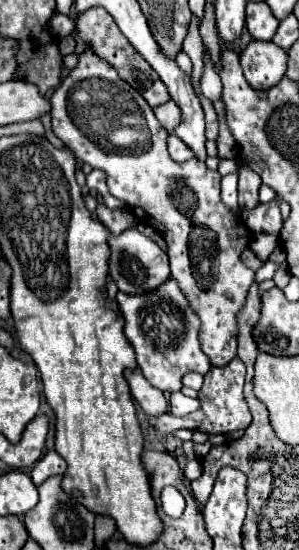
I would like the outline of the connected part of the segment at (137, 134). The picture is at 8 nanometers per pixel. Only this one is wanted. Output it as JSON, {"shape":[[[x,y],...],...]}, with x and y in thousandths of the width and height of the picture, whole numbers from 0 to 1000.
{"shape":[[[308,89],[268,96],[254,125],[241,125],[207,155],[181,165],[167,191],[174,235],[214,256],[214,264],[254,275],[254,285],[301,304],[348,311],[368,351],[415,365],[441,384],[488,387],[475,395],[495,409],[548,409],[515,416],[548,427],[575,504],[595,511],[642,565],[669,580],[669,631],[716,667],[763,664],[789,649],[796,569],[823,555],[829,525],[849,515],[849,493],[836,493],[803,475],[809,449],[829,445],[836,424],[809,398],[742,373],[736,315],[702,311],[682,296],[662,296],[662,289],[635,289],[629,296],[582,296],[555,275],[562,242],[515,213],[508,195],[448,158],[401,144],[395,129],[361,111],[334,107]]]}

